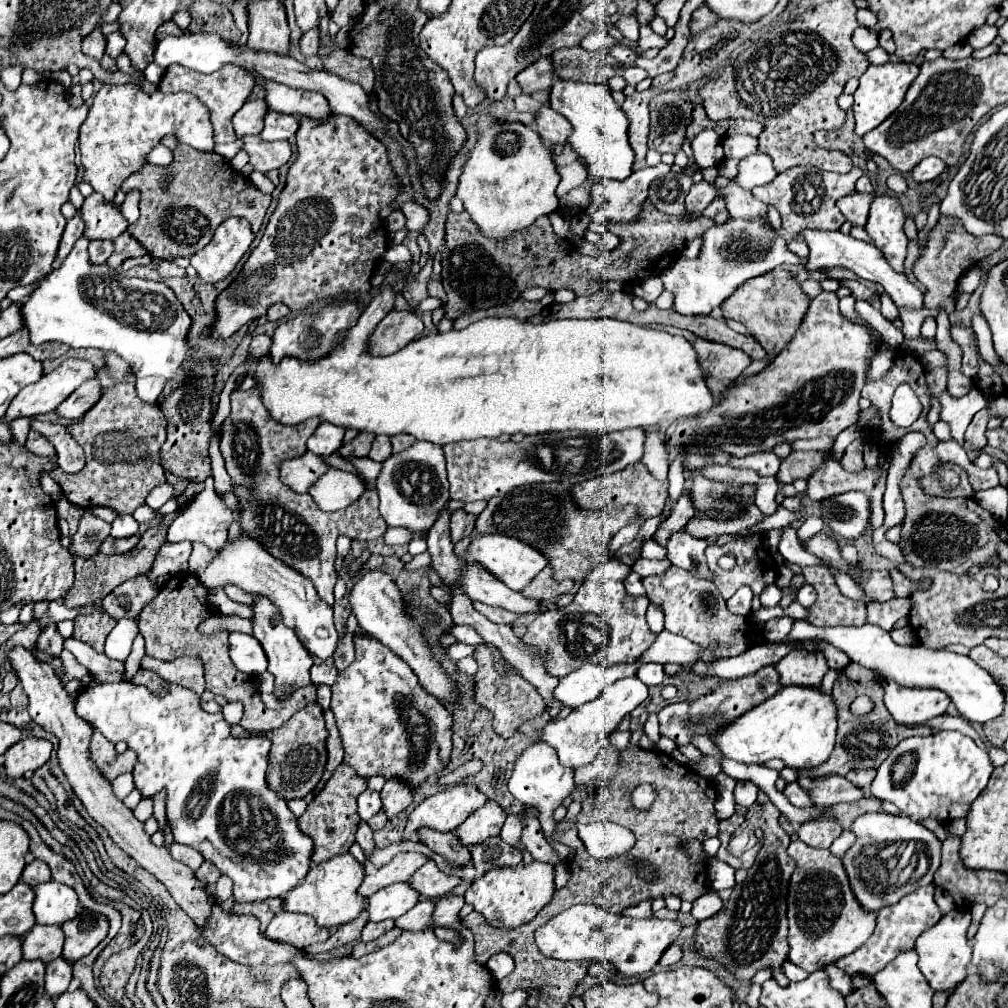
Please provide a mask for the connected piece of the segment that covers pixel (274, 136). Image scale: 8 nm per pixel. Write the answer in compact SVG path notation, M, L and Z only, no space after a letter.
M268 110L266 118L264 118L264 130L260 132L260 138L266 142L274 142L274 140L288 140L296 134L298 130L298 120L294 116L280 114L274 110Z

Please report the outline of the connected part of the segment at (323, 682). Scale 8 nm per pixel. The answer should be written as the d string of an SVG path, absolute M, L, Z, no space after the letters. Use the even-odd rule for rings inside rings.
M328 662L314 664L310 668L310 674L312 674L312 682L316 686L332 686L334 680L338 678L338 670L332 664L328 664Z

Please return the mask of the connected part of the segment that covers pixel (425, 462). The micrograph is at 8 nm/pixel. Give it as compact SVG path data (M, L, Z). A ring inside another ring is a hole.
M416 442L412 448L400 452L400 454L392 454L382 464L382 472L376 480L376 488L378 488L378 496L380 496L380 514L390 528L400 526L400 528L408 528L410 532L428 532L432 528L432 524L438 520L446 502L450 500L442 448L436 444L430 444L430 442ZM424 468L428 468L428 474L430 474L430 480L428 480L428 484L432 486L430 496L420 494L420 490L416 486L412 486L412 482L408 478L412 470L424 472Z

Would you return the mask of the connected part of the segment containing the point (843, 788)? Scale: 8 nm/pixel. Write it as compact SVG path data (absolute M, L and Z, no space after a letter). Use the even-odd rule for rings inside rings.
M798 774L798 784L808 790L812 802L818 808L828 808L840 802L854 802L864 798L864 790L848 782L844 776L824 776L824 778L808 778ZM818 796L818 798L816 798Z

